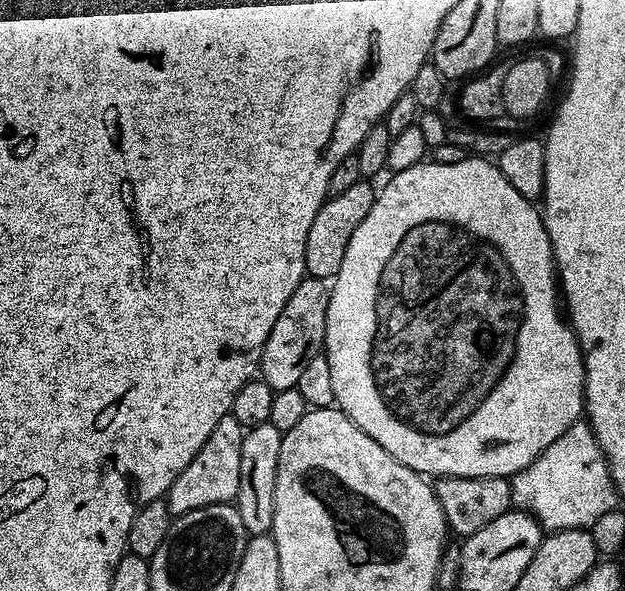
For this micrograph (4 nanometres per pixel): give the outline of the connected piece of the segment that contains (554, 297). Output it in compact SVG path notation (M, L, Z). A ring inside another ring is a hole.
M467 155L460 163L448 163L447 165L427 159L421 165L408 167L408 171L393 174L389 179L391 181L383 189L377 190L372 203L372 211L368 211L368 215L364 215L364 223L360 223L360 227L356 227L355 233L352 234L352 243L348 243L348 251L344 251L344 263L340 263L338 276L332 281L324 352L328 359L328 367L332 367L332 391L337 408L341 409L347 417L352 418L372 439L376 439L376 443L380 443L380 447L384 447L384 451L388 451L400 463L404 463L417 473L429 475L434 479L439 477L513 478L515 473L528 468L545 449L552 447L552 443L556 443L556 439L560 439L560 435L564 435L564 431L568 431L568 427L572 427L580 420L586 403L586 372L582 362L582 348L578 346L578 337L560 308L560 282L554 264L554 252L552 243L548 239L546 225L542 222L539 206L533 201L524 199L524 195L520 195L520 191L516 191L516 187L512 187L512 183L508 183L508 179L504 179L497 164L482 155Z

